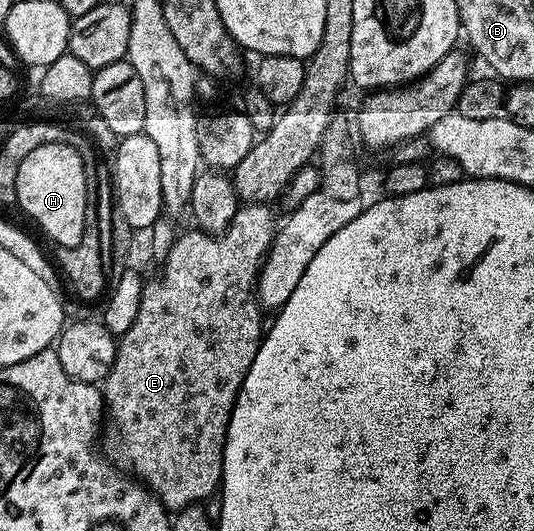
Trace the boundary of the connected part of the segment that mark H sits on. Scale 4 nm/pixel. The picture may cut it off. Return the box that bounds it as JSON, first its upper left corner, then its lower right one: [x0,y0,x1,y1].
[16,144,88,250]

